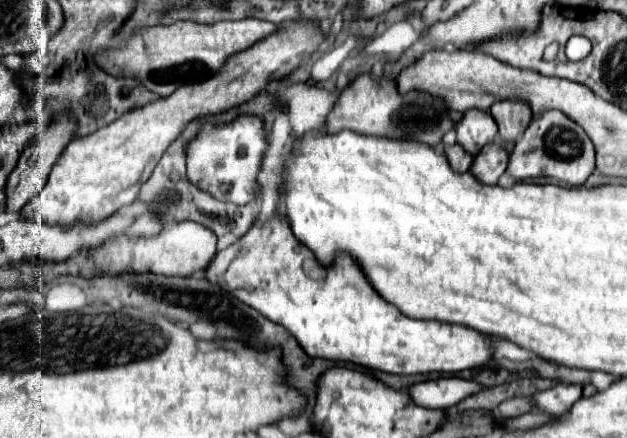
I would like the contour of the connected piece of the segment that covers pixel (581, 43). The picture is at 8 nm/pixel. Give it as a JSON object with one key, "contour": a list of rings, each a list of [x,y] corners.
{"contour":[[[572,36],[572,38],[566,42],[566,48],[564,48],[566,58],[568,58],[570,62],[580,62],[580,60],[584,60],[584,58],[590,54],[590,50],[592,50],[592,44],[590,44],[590,40],[584,38],[584,36]]]}

